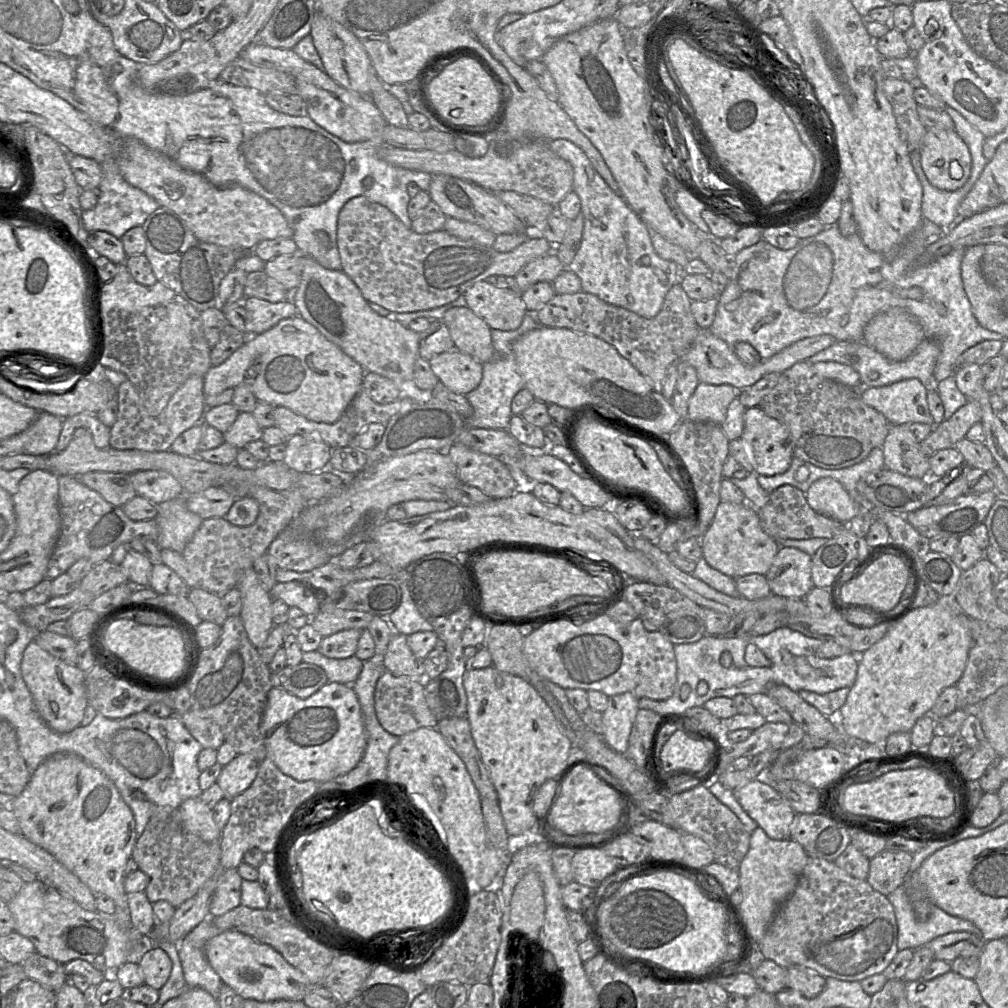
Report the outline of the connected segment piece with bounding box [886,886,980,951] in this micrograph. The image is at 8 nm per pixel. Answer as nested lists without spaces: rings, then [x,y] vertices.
[[[900,886],[886,896],[892,904],[898,926],[897,946],[916,950],[933,939],[952,932],[969,932],[980,936],[980,930],[970,921],[951,916],[932,904],[926,921],[916,919],[906,886]]]

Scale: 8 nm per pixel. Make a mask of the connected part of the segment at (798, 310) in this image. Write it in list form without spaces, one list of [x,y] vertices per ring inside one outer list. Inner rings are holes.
[[[947,106],[945,111],[970,151],[970,176],[958,190],[939,190],[928,181],[921,166],[919,150],[910,152],[911,164],[922,186],[923,218],[920,227],[906,238],[896,256],[871,251],[857,232],[843,236],[837,223],[825,225],[825,229],[815,236],[799,239],[798,244],[790,250],[778,249],[761,239],[731,257],[730,278],[724,291],[718,295],[715,316],[708,330],[731,347],[738,342],[749,343],[762,359],[772,357],[801,339],[828,334],[835,338],[835,342],[805,361],[845,364],[859,374],[863,389],[918,379],[928,391],[937,390],[944,405],[944,420],[964,406],[967,398],[958,389],[954,375],[939,383],[934,377],[940,353],[936,341],[924,339],[908,358],[901,361],[890,360],[863,342],[865,326],[881,312],[900,308],[914,319],[915,315],[918,316],[918,306],[906,297],[905,284],[914,279],[913,271],[908,270],[919,266],[917,259],[932,239],[939,239],[958,221],[959,204],[988,162],[983,155],[986,137],[954,108]],[[872,372],[878,373],[877,379],[870,378]]]

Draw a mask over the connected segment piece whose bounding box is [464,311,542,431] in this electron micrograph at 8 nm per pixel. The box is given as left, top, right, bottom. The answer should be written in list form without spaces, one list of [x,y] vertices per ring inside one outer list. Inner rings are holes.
[[[527,311],[519,328],[510,331],[491,329],[492,344],[499,353],[499,359],[484,363],[482,365],[483,375],[478,387],[466,394],[466,398],[473,408],[470,417],[464,418],[466,427],[483,429],[503,429],[508,431],[510,419],[512,417],[511,403],[515,394],[525,387],[525,381],[518,366],[512,345],[521,335],[539,326],[539,321],[535,318],[536,311]]]

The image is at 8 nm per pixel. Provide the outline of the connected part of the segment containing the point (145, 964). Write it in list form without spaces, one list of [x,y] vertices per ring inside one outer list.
[[[150,946],[143,953],[139,965],[144,975],[144,984],[158,991],[167,982],[172,970],[168,954],[157,946]]]

